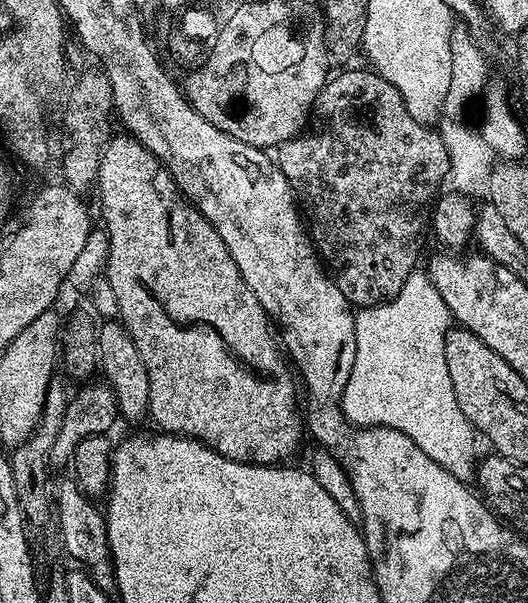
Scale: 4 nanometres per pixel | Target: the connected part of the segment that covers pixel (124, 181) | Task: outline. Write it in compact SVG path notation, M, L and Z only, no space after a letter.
M114 135L106 144L99 162L99 174L95 185L95 192L101 195L101 216L105 219L103 229L109 236L109 259L105 265L103 276L106 281L109 279L107 287L118 299L120 323L124 324L131 334L147 370L153 368L153 380L157 380L157 344L161 344L161 340L169 340L169 336L177 336L177 344L181 344L181 332L193 332L193 328L197 328L197 332L221 332L221 336L225 336L225 340L229 340L229 348L233 348L233 356L241 356L241 360L249 360L249 364L253 364L253 368L261 368L261 372L277 372L277 376L285 376L290 369L287 367L286 357L275 339L274 329L273 332L269 329L270 317L266 316L263 306L259 302L259 298L255 298L251 286L247 286L247 282L243 282L243 274L239 274L239 266L235 266L235 258L231 258L223 238L219 238L219 234L213 229L213 223L198 208L194 208L188 200L182 197L177 183L173 181L171 174L165 169L165 165L155 158L155 154L151 154L151 150L147 150L134 136L120 135Z

